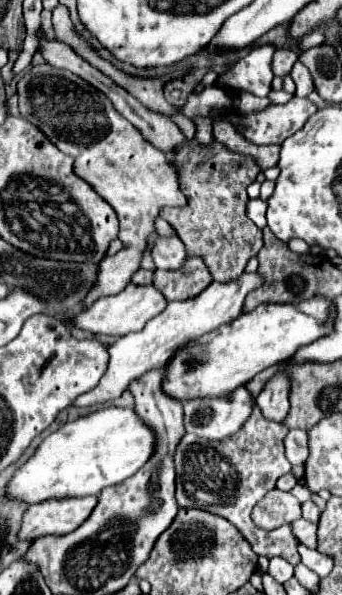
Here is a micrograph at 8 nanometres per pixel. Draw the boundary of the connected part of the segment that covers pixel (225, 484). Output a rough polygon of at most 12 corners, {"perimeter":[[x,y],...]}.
{"perimeter":[[257,405],[241,431],[187,433],[177,503],[225,517],[257,555],[301,559],[291,527],[251,509],[291,471],[287,427]]}

